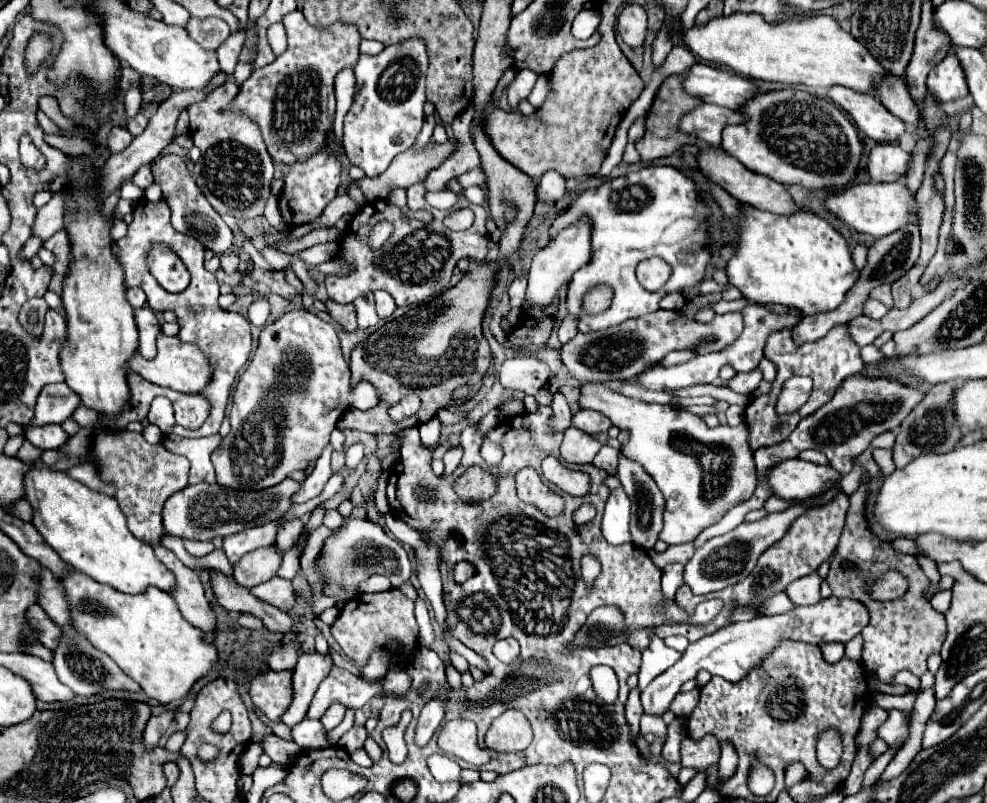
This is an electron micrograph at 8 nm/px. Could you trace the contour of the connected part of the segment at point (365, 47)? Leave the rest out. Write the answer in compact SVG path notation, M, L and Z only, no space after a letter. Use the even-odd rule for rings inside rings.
M361 39L361 45L359 45L359 51L361 53L367 53L367 55L377 55L383 51L383 43L381 41L371 41L371 39Z

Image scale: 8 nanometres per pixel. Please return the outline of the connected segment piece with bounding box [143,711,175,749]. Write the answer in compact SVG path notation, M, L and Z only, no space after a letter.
M165 711L165 713L157 715L157 717L151 717L149 723L147 723L147 727L145 727L145 733L143 733L145 745L147 745L149 749L153 749L153 747L157 745L159 737L161 737L173 723L175 723L175 713L173 713L173 711Z

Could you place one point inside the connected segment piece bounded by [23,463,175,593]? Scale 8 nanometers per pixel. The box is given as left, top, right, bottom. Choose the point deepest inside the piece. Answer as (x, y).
(87, 529)

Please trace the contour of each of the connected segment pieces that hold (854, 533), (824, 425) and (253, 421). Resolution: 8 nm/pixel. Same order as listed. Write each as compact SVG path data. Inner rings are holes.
M867 481L849 497L849 511L845 517L845 527L831 559L831 571L827 575L827 583L833 589L835 597L849 597L861 601L869 609L869 625L861 631L863 635L863 663L875 671L881 683L891 683L893 675L907 669L913 675L921 677L927 671L927 657L931 653L939 653L945 637L947 625L943 613L935 611L931 603L923 597L923 591L929 587L929 579L923 573L921 565L913 555L899 555L891 549L889 541L881 541L869 527L863 517L863 503L867 495ZM855 545L873 545L873 555L869 559L861 559L855 553ZM849 569L849 571L847 571ZM885 571L899 571L909 581L909 589L903 597L895 601L875 601L867 587L871 587ZM865 582L865 583L857 583Z
M847 377L833 399L825 403L821 409L815 413L803 417L799 425L793 429L793 433L773 445L773 447L761 447L755 451L755 465L757 471L765 471L773 465L777 465L783 459L793 459L805 449L817 449L827 455L829 465L841 475L849 473L853 467L853 457L857 457L861 451L871 447L871 441L883 433L883 431L893 431L901 425L901 421L921 403L925 397L925 389L907 385L907 383L897 383L897 381L885 381L885 379L869 379L869 381L851 381Z
M301 309L289 311L281 319L265 325L259 333L259 347L241 375L233 395L233 407L229 413L231 431L211 455L217 483L229 489L267 489L287 479L293 471L305 469L309 461L317 459L329 445L331 431L349 407L365 411L375 407L379 401L371 383L363 381L351 389L349 379L351 371L343 359L339 337L331 323Z

